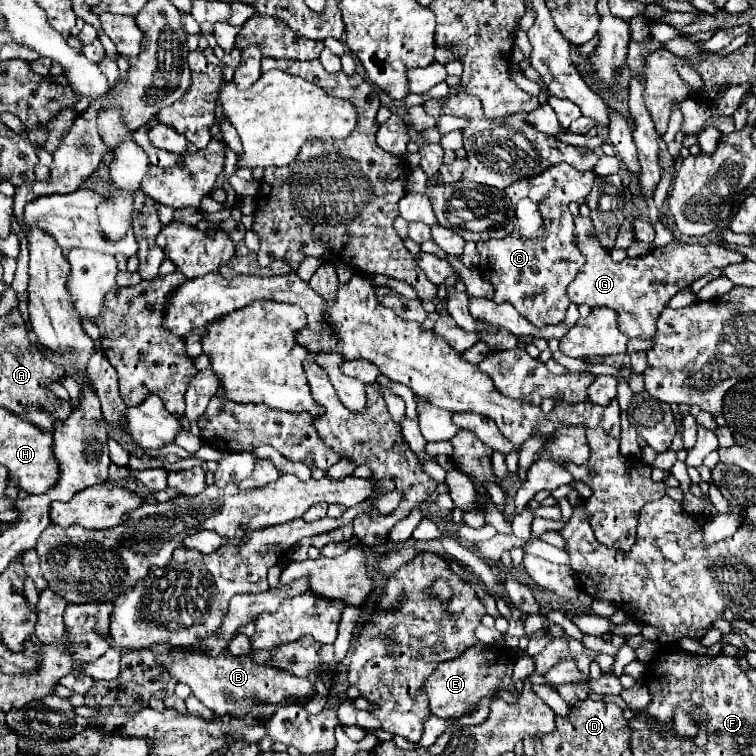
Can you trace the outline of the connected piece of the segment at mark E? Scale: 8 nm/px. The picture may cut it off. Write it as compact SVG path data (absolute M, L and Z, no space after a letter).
M473 643L469 649L465 649L459 657L439 663L437 669L429 675L427 683L423 683L423 693L429 699L429 711L431 715L443 717L443 719L455 719L469 715L477 711L477 705L483 697L487 697L493 691L513 691L513 665L515 665L515 653L513 649L493 643Z

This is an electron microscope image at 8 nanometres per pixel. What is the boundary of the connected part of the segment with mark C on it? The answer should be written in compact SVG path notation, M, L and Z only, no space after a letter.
M567 163L549 167L537 177L523 179L505 189L513 203L513 231L503 239L479 241L481 255L479 273L495 287L495 303L511 303L521 317L535 327L557 325L565 319L569 307L567 285L583 267L583 255L573 243L575 223L569 203L587 197L593 181L593 171L577 171Z

